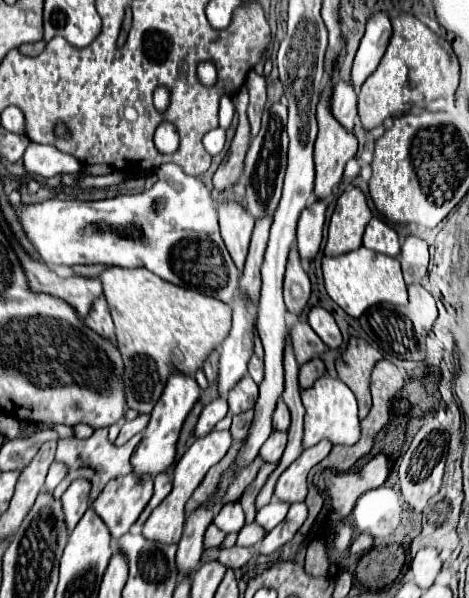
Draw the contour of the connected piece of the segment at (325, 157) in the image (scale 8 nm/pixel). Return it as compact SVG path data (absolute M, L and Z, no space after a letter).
M332 83L326 85L324 89L324 97L322 101L318 103L318 139L316 139L316 147L314 147L314 163L316 163L316 181L314 181L314 197L324 201L332 189L340 183L342 179L342 173L344 173L344 165L348 159L352 159L356 155L356 149L358 149L358 141L354 137L354 133L342 129L342 125L338 125L338 121L334 121L334 117L330 115L330 109L328 109L328 99L330 99L330 91L332 91Z

